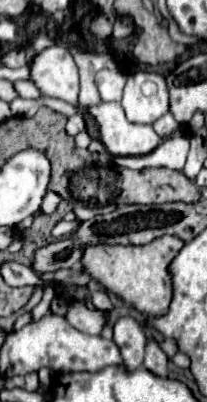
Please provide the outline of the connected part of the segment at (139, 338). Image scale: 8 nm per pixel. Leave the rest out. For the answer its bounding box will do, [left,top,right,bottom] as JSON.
[114,317,146,371]

